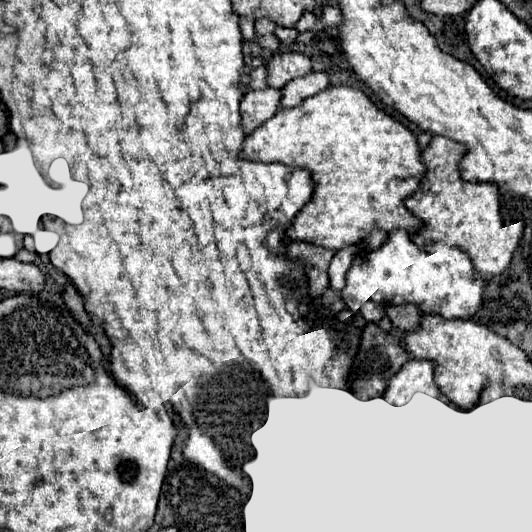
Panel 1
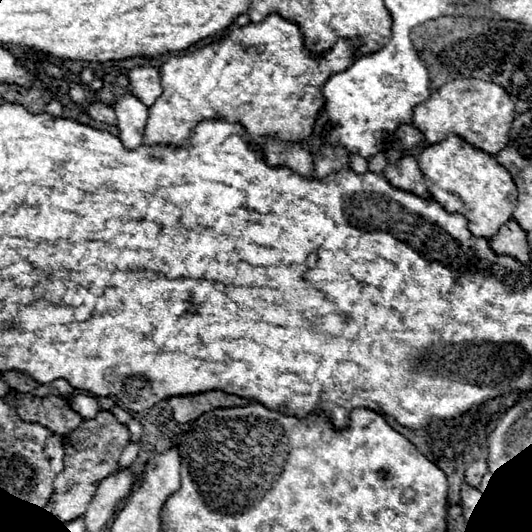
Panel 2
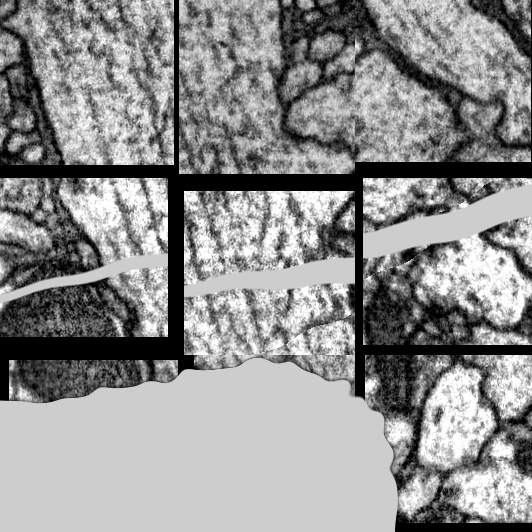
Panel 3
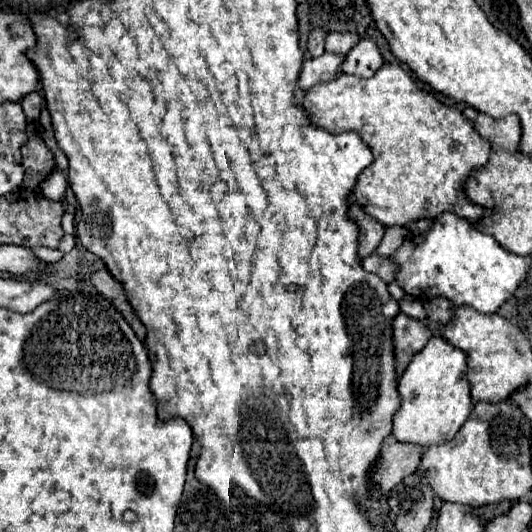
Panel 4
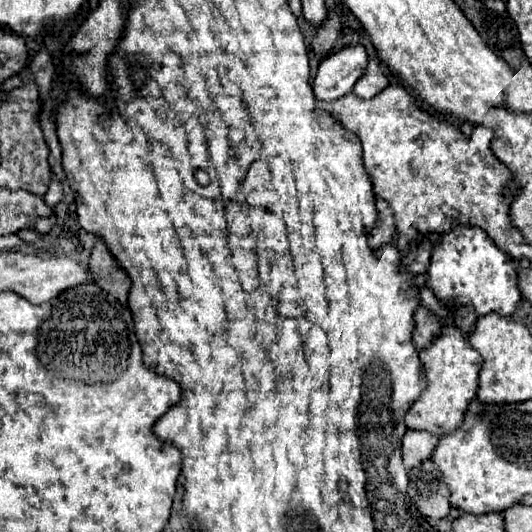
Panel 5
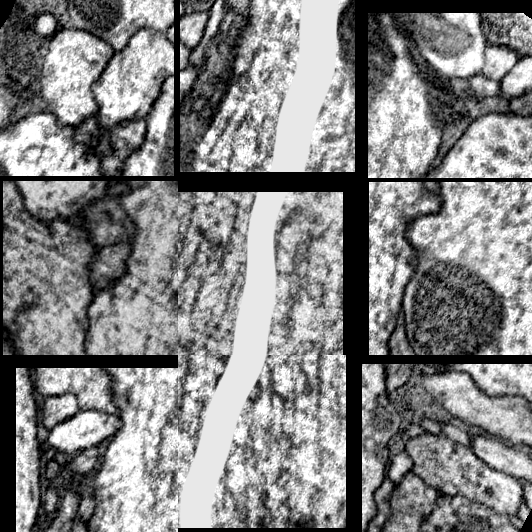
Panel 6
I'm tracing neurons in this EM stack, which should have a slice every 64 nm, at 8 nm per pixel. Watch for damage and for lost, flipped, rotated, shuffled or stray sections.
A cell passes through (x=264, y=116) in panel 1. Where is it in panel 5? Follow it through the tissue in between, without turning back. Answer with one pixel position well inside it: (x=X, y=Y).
(x=340, y=72)

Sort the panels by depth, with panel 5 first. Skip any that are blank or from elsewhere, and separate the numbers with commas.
5, 6, 2, 4, 3, 1

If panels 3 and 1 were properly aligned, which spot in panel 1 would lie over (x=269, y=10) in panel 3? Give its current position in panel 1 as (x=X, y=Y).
(x=231, y=33)

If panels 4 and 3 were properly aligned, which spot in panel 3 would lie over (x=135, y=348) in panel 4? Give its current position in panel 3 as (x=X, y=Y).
(x=115, y=324)

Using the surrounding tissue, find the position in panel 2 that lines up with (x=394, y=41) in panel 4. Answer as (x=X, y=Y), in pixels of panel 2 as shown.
(x=143, y=51)

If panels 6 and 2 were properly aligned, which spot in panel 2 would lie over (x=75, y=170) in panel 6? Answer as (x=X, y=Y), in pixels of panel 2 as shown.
(x=371, y=123)

